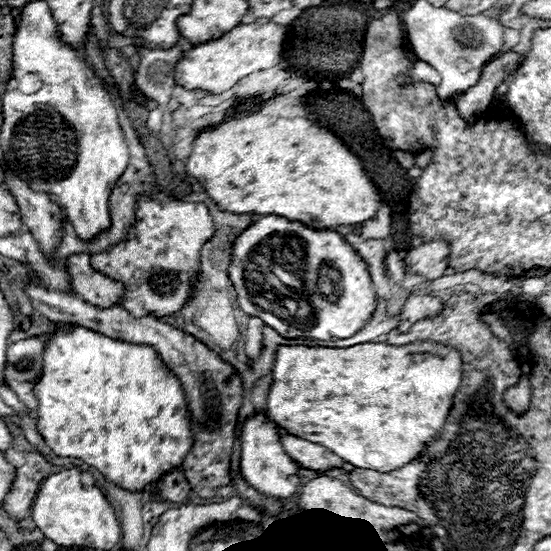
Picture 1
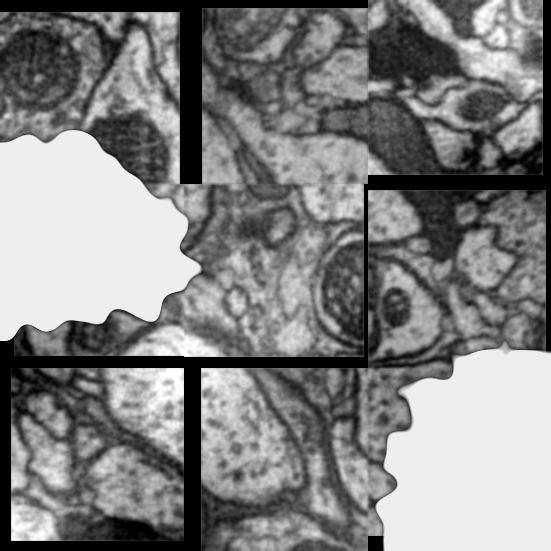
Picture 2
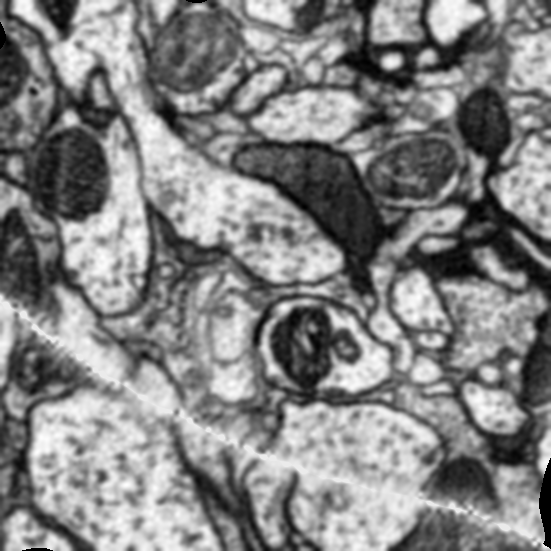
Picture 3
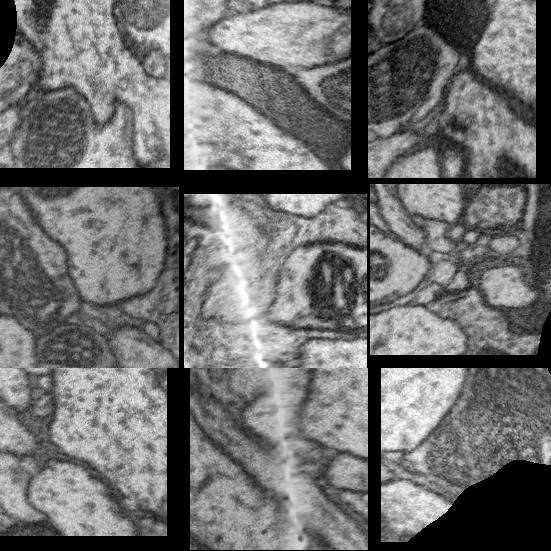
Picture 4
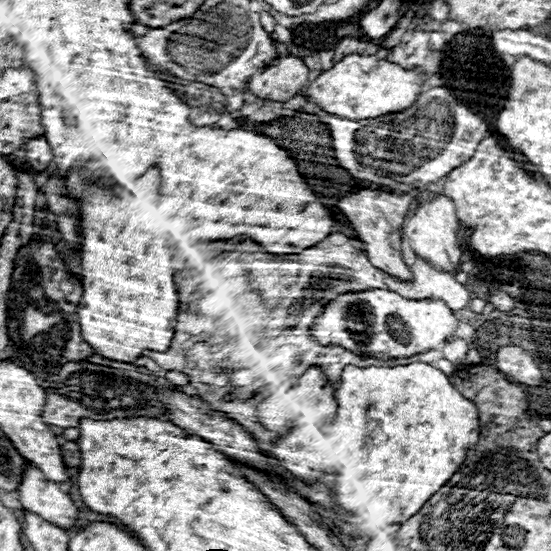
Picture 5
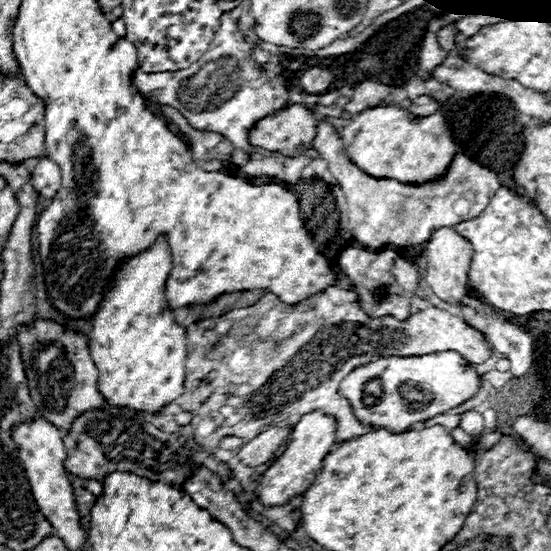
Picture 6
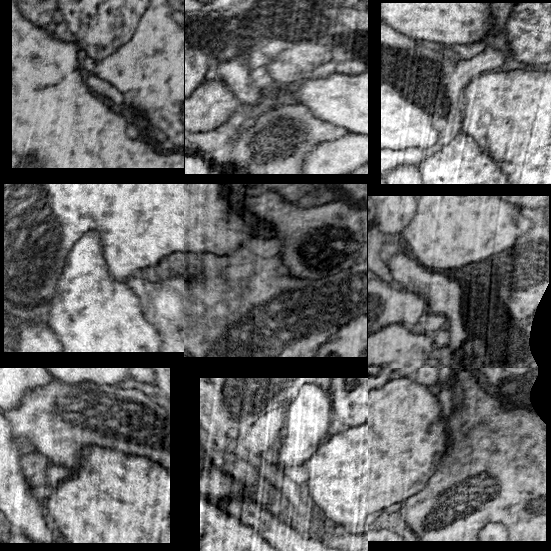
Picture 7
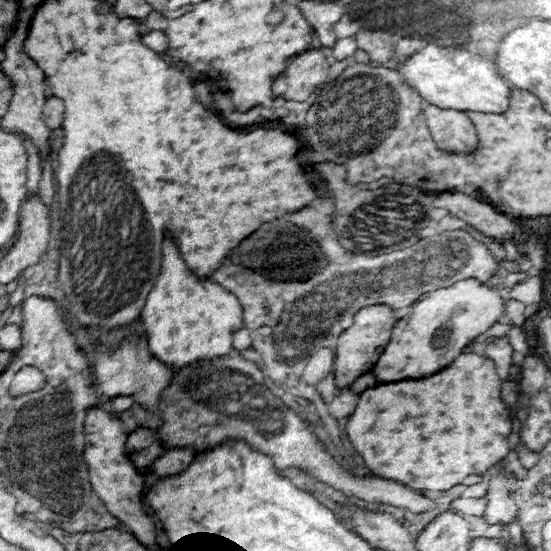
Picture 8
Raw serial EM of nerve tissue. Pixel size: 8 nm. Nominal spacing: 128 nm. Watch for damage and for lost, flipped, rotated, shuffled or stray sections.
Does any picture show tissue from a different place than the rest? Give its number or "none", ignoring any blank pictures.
none

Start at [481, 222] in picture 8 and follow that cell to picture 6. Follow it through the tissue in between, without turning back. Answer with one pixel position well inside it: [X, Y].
[504, 337]

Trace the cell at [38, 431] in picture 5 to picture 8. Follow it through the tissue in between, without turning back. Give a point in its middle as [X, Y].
[112, 476]

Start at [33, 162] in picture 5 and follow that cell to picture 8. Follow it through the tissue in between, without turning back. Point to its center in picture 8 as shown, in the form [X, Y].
[54, 113]

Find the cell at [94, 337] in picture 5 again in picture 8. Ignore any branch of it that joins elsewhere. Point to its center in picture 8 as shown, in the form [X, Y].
[188, 318]

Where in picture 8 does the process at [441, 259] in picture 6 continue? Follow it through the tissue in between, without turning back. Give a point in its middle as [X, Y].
[453, 131]

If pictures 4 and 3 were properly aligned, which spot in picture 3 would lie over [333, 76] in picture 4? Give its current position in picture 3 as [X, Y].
[363, 154]

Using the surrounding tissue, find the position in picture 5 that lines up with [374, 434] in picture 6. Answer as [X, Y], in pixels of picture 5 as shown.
[377, 373]

